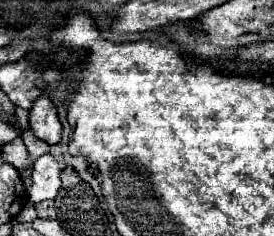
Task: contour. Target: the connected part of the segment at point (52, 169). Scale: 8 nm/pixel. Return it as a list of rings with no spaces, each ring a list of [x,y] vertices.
[[[45,154],[33,164],[33,184],[27,190],[31,202],[41,202],[47,198],[55,198],[57,190],[61,186],[59,180],[61,166],[53,160],[53,156]]]

